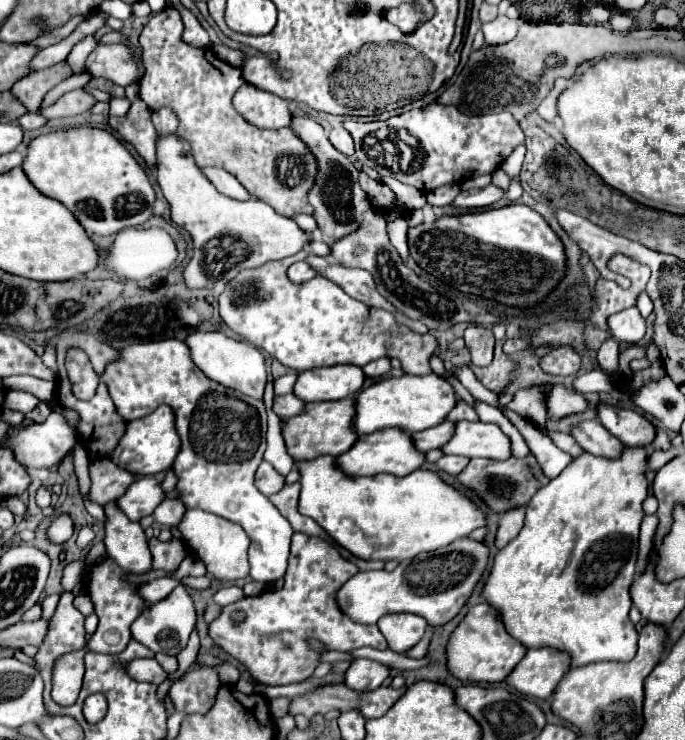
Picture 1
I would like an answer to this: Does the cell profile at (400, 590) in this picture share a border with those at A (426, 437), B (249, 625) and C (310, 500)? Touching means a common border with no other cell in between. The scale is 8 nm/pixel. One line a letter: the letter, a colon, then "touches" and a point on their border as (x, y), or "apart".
A: apart
B: touches (346, 613)
C: touches (433, 550)

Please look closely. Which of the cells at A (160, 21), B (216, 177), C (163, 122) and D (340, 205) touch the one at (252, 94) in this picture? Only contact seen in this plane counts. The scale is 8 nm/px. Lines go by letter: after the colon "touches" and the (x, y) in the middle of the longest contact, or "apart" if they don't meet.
A: touches (248, 121)
B: apart
C: apart
D: touches (291, 118)

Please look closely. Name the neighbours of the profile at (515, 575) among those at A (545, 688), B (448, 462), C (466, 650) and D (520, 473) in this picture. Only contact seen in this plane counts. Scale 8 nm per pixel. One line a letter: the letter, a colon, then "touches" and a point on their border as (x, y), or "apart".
A: touches (556, 649)
B: apart
C: touches (504, 624)
D: touches (535, 494)

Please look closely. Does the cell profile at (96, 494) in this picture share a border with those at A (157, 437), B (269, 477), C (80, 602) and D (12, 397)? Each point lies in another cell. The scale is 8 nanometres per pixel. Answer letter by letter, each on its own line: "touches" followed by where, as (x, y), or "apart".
A: touches (123, 468)
B: apart
C: apart
D: apart

